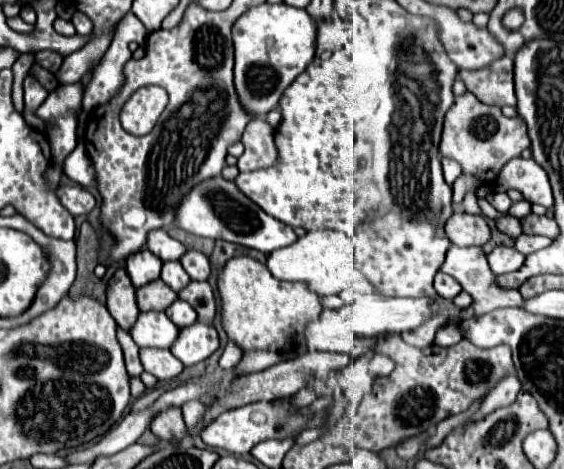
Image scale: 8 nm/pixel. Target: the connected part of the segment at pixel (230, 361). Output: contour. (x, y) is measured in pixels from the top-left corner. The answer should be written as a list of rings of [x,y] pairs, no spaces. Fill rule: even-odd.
[[[228,341],[226,347],[224,347],[224,353],[222,353],[222,357],[220,357],[220,367],[224,367],[224,369],[234,367],[234,365],[240,361],[240,357],[242,357],[240,347],[236,347],[236,343]]]

